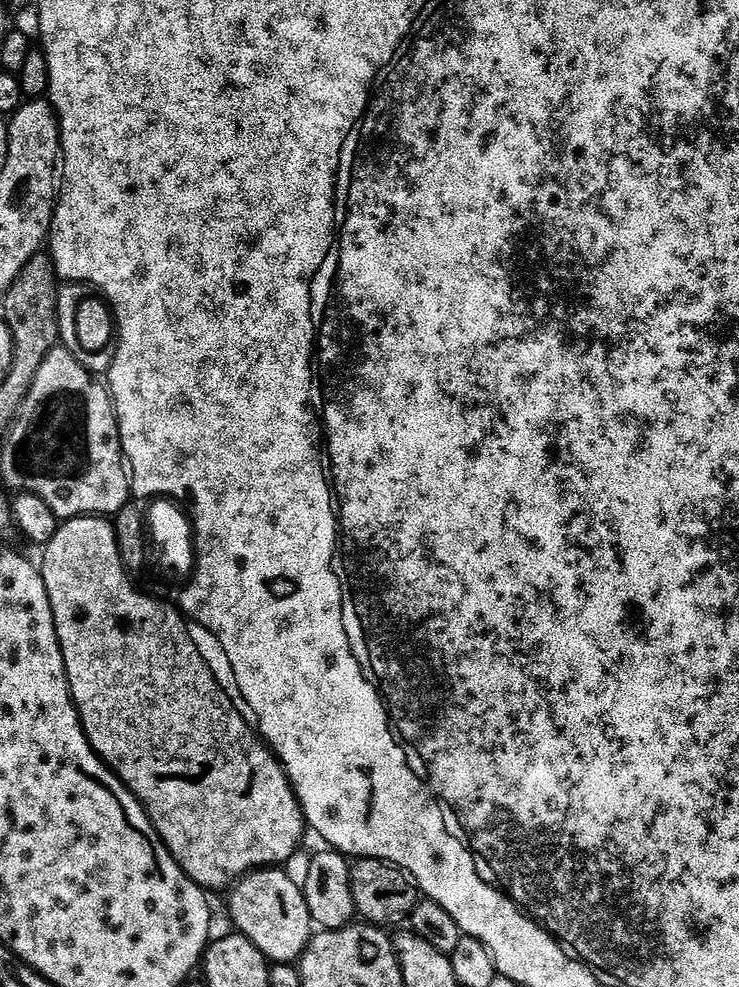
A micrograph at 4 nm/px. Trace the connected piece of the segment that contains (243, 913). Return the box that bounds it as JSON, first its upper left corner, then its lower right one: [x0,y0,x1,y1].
[228,867,314,964]

